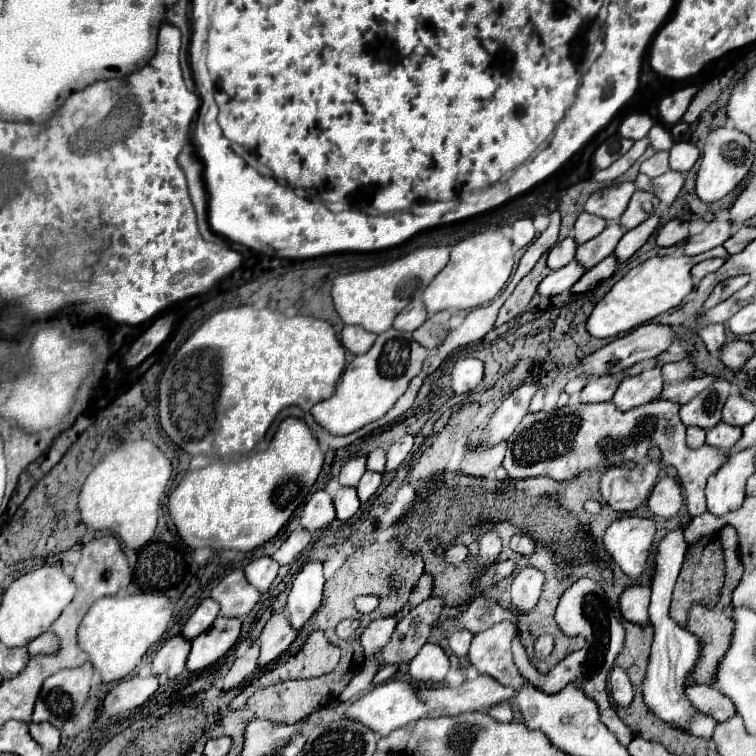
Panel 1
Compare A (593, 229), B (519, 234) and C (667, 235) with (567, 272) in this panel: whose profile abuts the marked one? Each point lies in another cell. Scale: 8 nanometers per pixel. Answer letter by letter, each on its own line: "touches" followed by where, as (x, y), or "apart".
A: apart
B: apart
C: apart

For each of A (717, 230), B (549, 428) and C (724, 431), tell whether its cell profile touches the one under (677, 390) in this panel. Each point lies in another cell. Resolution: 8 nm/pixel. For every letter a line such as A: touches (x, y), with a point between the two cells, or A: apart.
A: apart
B: touches (670, 400)
C: apart

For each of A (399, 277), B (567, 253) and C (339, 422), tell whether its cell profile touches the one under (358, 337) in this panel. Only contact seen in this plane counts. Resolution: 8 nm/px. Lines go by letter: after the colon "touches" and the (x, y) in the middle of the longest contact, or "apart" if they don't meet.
A: touches (361, 327)
B: apart
C: touches (369, 348)

